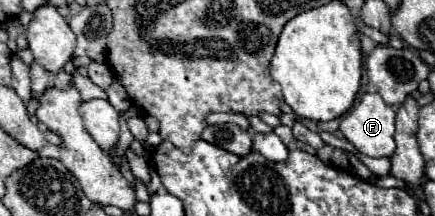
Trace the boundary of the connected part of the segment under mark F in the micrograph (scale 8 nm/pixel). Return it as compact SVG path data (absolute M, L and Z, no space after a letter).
M369 91L365 93L341 119L339 125L341 133L345 135L345 139L363 155L369 157L391 157L391 153L395 151L395 141L393 141L393 133L395 133L395 109L389 107L383 97L377 91Z

